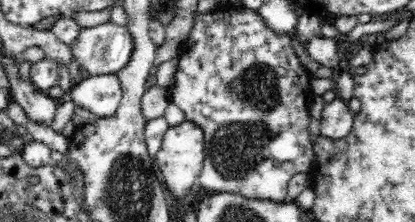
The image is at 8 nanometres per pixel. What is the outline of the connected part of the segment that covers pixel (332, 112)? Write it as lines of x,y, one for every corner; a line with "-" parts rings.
334,99
325,103
319,129
321,136
330,141
341,140
352,130
355,114
344,100

